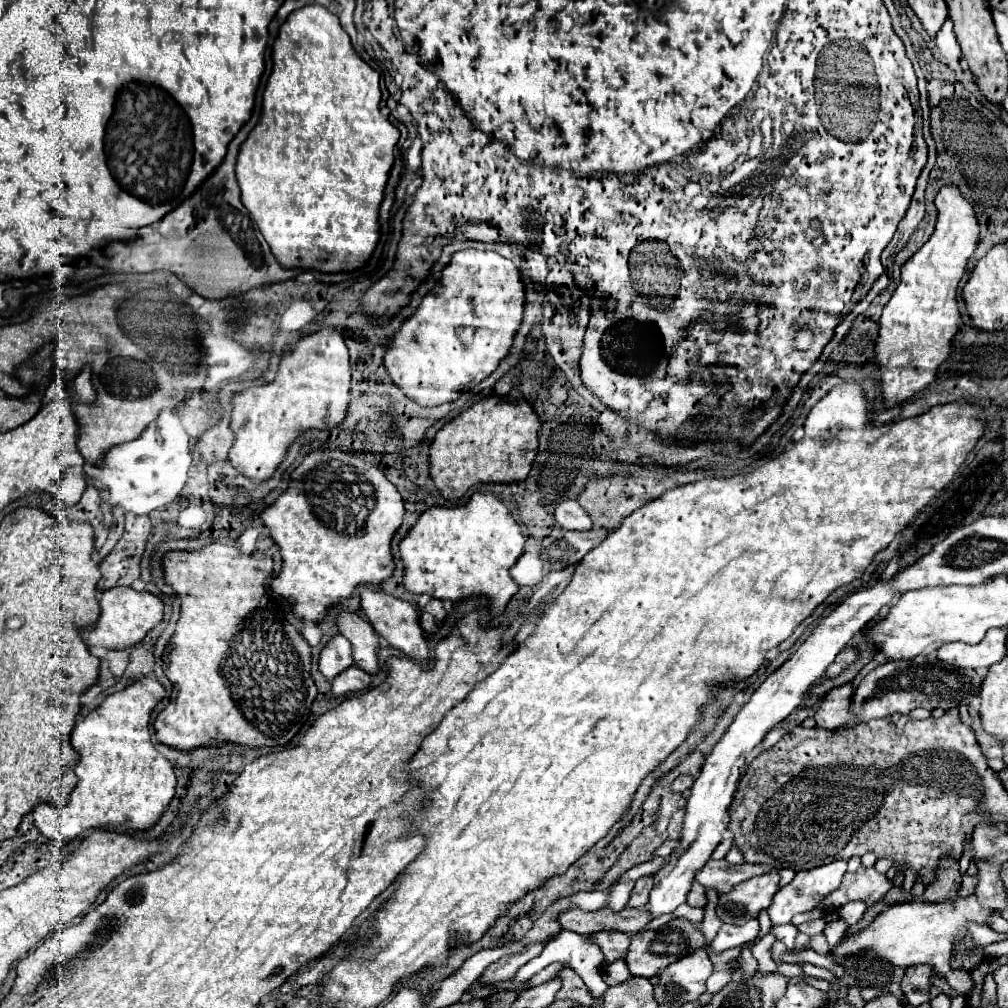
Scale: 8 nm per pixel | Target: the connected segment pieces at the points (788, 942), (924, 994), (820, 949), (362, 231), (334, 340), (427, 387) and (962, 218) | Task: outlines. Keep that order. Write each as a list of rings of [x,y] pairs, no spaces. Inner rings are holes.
[[[786,923],[786,925],[774,925],[772,927],[772,933],[778,941],[782,941],[788,949],[794,949],[794,937],[798,933],[798,929],[792,925],[792,923]]]
[[[912,965],[906,969],[900,987],[902,987],[902,993],[906,995],[908,1003],[922,1005],[928,1001],[930,975],[932,975],[932,969],[928,969],[926,965]]]
[[[824,933],[814,935],[814,937],[810,939],[810,947],[812,947],[816,953],[820,953],[820,955],[828,955],[828,951],[830,951],[830,945],[828,945]]]
[[[308,5],[304,9],[298,9],[288,15],[284,25],[280,27],[280,33],[274,41],[272,47],[272,59],[274,59],[274,71],[268,79],[268,85],[264,89],[264,105],[262,105],[262,117],[260,123],[254,127],[254,131],[248,135],[248,139],[242,143],[240,153],[238,153],[238,163],[236,163],[236,177],[238,185],[242,189],[242,203],[250,211],[254,223],[258,225],[260,233],[264,235],[266,243],[274,251],[274,257],[282,261],[282,257],[302,257],[302,255],[314,255],[314,257],[324,257],[332,259],[332,271],[354,271],[362,267],[370,255],[376,249],[376,243],[380,239],[380,223],[378,223],[378,211],[380,203],[384,199],[384,189],[390,177],[390,169],[394,165],[394,145],[398,143],[400,131],[380,113],[380,85],[378,79],[380,75],[364,63],[356,51],[352,51],[350,37],[340,29],[340,21],[332,17],[326,9],[320,9],[320,5]]]
[[[322,329],[300,337],[292,351],[284,353],[280,371],[270,385],[250,387],[234,395],[230,425],[236,433],[236,441],[230,449],[230,463],[254,483],[270,479],[300,433],[308,429],[334,429],[346,419],[350,375],[348,347],[338,331]]]
[[[478,249],[455,253],[452,263],[446,266],[442,281],[422,299],[418,311],[402,323],[400,333],[386,351],[384,365],[388,375],[406,397],[422,407],[436,407],[448,401],[456,401],[460,393],[470,391],[488,375],[492,375],[500,361],[510,353],[512,341],[522,323],[524,303],[524,285],[516,265],[510,259],[504,259],[494,251]]]
[[[952,185],[942,187],[940,193],[936,195],[936,207],[938,207],[938,223],[930,241],[902,265],[902,281],[894,291],[892,299],[886,303],[880,317],[880,331],[878,331],[874,361],[882,371],[880,385],[882,385],[882,395],[886,403],[902,403],[912,395],[916,395],[918,391],[926,389],[936,379],[940,365],[950,355],[950,341],[958,331],[958,323],[962,319],[958,301],[956,301],[956,289],[960,279],[966,273],[968,259],[978,247],[980,229],[978,229],[978,221],[972,205],[960,195],[958,187],[952,187]]]

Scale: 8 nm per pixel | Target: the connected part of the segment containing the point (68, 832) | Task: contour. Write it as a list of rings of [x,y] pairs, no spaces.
[[[144,677],[128,689],[114,693],[104,703],[76,723],[72,747],[78,751],[78,785],[64,809],[38,805],[32,813],[34,825],[42,835],[56,843],[70,843],[86,829],[122,827],[148,831],[166,811],[174,797],[176,775],[172,765],[150,741],[150,719],[154,707],[164,699],[164,687],[154,677]]]

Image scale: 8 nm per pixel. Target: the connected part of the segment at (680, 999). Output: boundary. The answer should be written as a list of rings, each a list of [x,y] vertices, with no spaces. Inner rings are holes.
[[[696,949],[690,955],[668,965],[660,973],[660,985],[654,989],[656,1001],[680,1007],[698,999],[706,991],[706,979],[712,975],[714,965],[706,949]]]

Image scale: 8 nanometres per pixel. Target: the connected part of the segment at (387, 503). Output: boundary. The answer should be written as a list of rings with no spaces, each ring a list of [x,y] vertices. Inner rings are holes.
[[[338,449],[310,451],[292,473],[286,493],[260,515],[282,555],[282,573],[272,581],[272,591],[292,605],[292,613],[298,619],[320,623],[328,609],[350,599],[358,585],[378,585],[394,573],[396,563],[392,559],[390,541],[402,525],[402,517],[404,503],[400,493],[374,463]]]

